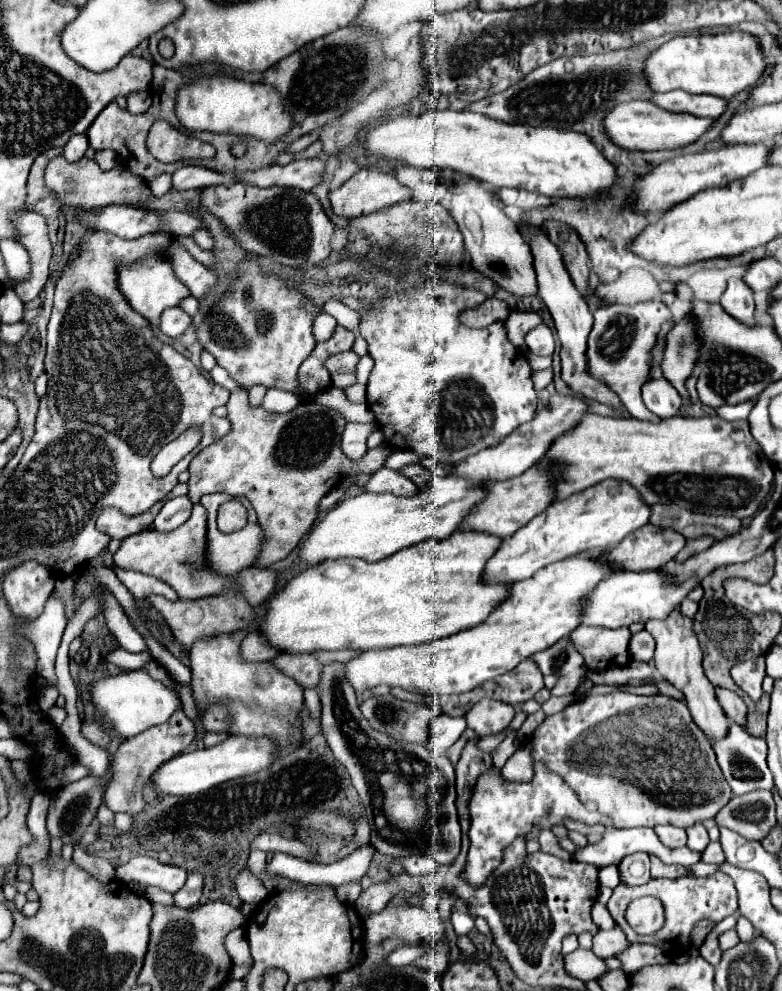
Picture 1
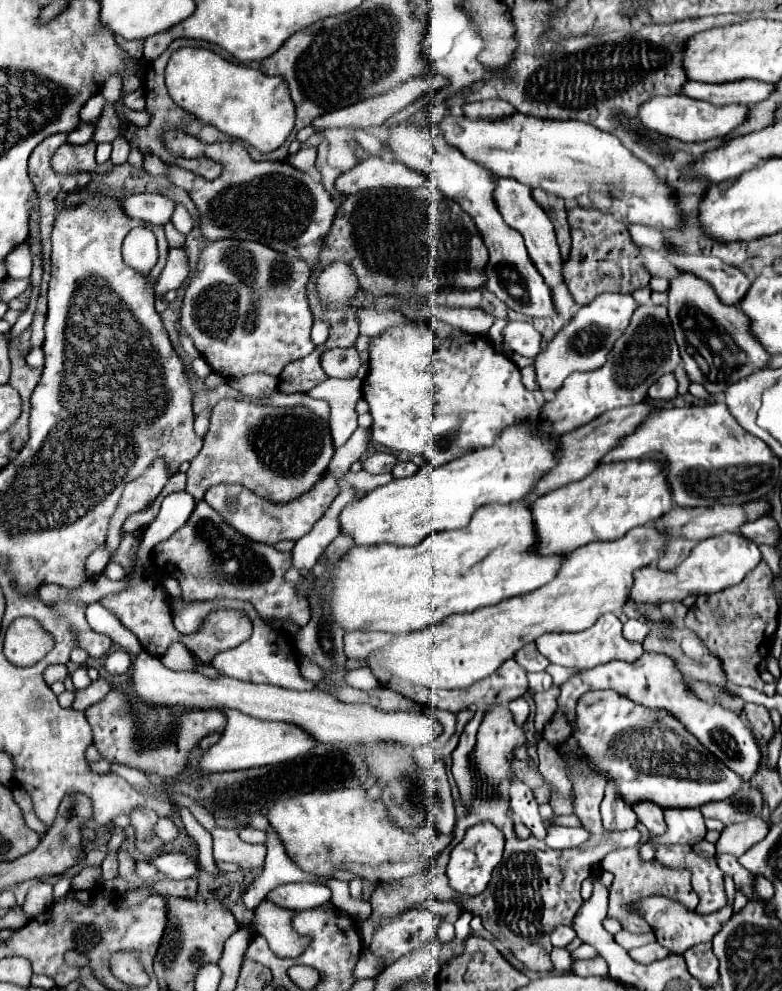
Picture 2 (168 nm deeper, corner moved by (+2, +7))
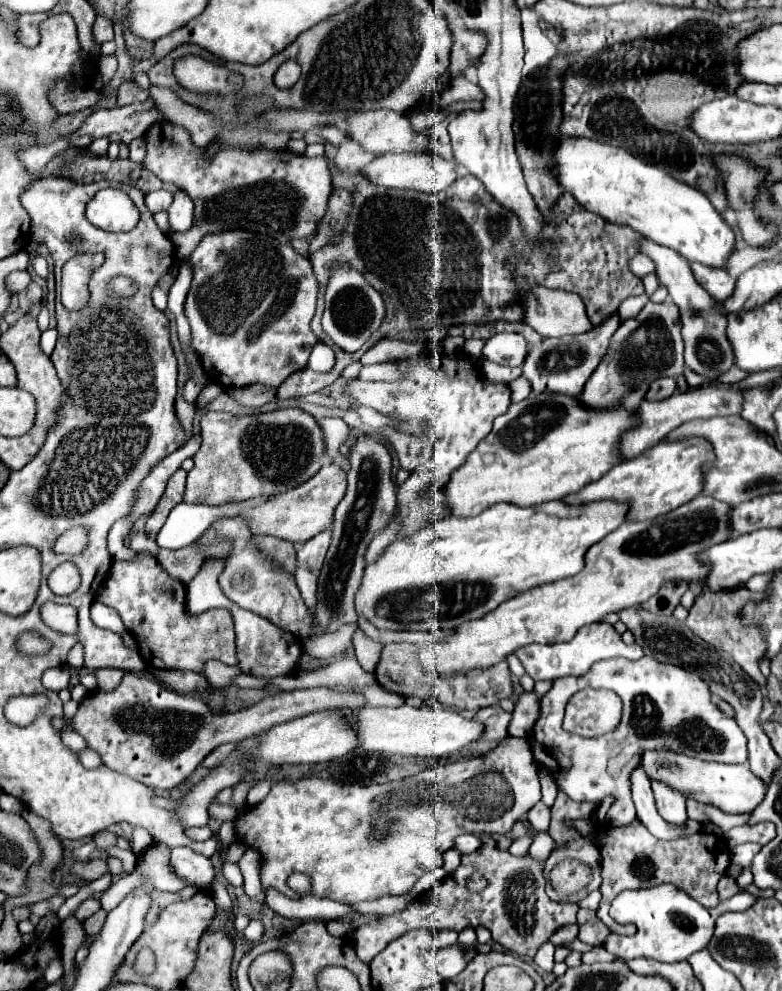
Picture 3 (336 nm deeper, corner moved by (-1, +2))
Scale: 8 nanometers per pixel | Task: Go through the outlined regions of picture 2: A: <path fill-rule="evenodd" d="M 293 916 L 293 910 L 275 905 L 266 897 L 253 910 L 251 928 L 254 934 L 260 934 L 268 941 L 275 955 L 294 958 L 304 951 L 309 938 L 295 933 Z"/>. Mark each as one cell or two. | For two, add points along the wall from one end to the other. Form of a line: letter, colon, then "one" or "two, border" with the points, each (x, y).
A: one

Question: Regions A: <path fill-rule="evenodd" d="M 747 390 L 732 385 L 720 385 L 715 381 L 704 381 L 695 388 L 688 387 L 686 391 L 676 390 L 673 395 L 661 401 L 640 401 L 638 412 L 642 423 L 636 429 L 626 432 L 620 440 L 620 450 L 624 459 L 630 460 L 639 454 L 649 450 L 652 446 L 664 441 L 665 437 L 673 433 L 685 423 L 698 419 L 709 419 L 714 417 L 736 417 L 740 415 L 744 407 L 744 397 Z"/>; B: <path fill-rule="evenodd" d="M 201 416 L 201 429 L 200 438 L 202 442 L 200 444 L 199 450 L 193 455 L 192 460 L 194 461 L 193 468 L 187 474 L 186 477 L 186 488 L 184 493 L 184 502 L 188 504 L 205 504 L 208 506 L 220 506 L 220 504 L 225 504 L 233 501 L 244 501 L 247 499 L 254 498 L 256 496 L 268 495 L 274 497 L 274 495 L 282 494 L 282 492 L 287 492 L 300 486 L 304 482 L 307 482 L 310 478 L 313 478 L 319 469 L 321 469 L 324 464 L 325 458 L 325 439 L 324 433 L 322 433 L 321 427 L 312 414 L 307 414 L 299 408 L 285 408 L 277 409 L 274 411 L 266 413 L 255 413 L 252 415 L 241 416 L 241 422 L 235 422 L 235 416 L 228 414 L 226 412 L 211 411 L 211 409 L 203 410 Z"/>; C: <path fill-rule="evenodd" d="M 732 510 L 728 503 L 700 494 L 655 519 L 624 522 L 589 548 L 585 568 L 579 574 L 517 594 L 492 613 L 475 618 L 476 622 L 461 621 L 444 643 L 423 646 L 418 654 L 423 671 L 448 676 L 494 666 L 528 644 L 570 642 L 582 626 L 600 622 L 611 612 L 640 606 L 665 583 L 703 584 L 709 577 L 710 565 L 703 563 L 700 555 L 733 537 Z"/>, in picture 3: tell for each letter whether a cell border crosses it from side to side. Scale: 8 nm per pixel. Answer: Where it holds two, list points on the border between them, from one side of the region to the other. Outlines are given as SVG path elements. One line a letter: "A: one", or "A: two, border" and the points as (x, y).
A: one
B: one
C: one

